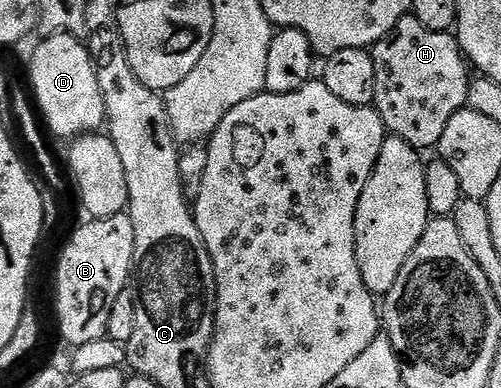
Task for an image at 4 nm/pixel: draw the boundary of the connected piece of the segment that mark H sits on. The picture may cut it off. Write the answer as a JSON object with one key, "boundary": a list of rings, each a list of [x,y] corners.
{"boundary":[[[407,16],[372,47],[374,63],[376,64],[376,92],[374,93],[374,109],[379,123],[387,126],[389,133],[395,138],[412,144],[419,152],[433,151],[444,136],[444,128],[448,128],[448,120],[457,110],[467,105],[466,97],[470,91],[472,70],[468,59],[462,53],[458,39],[453,33],[445,30],[424,28],[420,20]]]}

